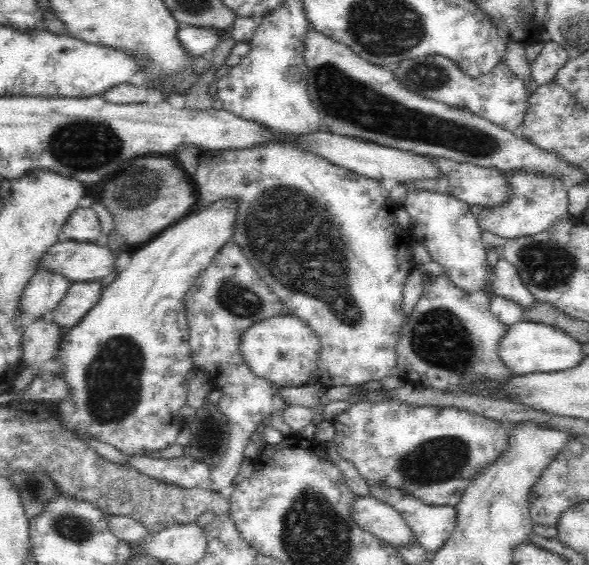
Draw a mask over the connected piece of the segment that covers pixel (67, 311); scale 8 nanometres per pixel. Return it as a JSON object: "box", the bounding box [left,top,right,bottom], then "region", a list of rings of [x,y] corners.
{"box":[49,279,102,329],"region":[[[100,279],[71,283],[64,298],[54,310],[51,310],[49,317],[59,327],[71,329],[98,302],[102,289]]]}

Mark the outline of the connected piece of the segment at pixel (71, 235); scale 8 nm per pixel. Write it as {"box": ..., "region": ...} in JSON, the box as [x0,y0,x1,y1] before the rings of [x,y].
{"box":[57,206,101,243],"region":[[[90,206],[78,207],[70,213],[57,242],[66,240],[76,243],[95,243],[101,234],[101,222],[97,212]]]}

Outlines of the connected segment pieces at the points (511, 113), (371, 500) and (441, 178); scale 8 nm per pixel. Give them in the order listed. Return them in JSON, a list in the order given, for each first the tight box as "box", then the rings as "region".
[{"box":[394,56,529,132],"region":[[[421,56],[398,62],[394,77],[410,91],[453,108],[466,108],[471,114],[496,124],[508,132],[518,132],[527,114],[529,84],[514,75],[505,62],[478,78],[466,75],[458,64],[445,56]]]},{"box":[352,495,416,548],"region":[[[370,495],[356,496],[352,504],[352,517],[362,530],[394,548],[416,544],[416,537],[410,532],[404,517],[389,504]]]},{"box":[406,155,510,207],"region":[[[426,155],[428,159],[439,169],[439,176],[433,180],[406,183],[406,190],[428,190],[437,193],[446,193],[458,199],[462,199],[469,205],[492,207],[504,204],[506,198],[510,198],[510,185],[508,185],[507,174],[494,169],[473,166],[469,163],[458,163],[444,158]]]}]

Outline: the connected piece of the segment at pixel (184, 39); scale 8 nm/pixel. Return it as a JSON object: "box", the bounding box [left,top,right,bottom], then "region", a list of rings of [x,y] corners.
{"box":[177,25,220,57],"region":[[[180,25],[177,37],[185,50],[197,57],[209,57],[220,42],[217,29],[190,25]]]}

